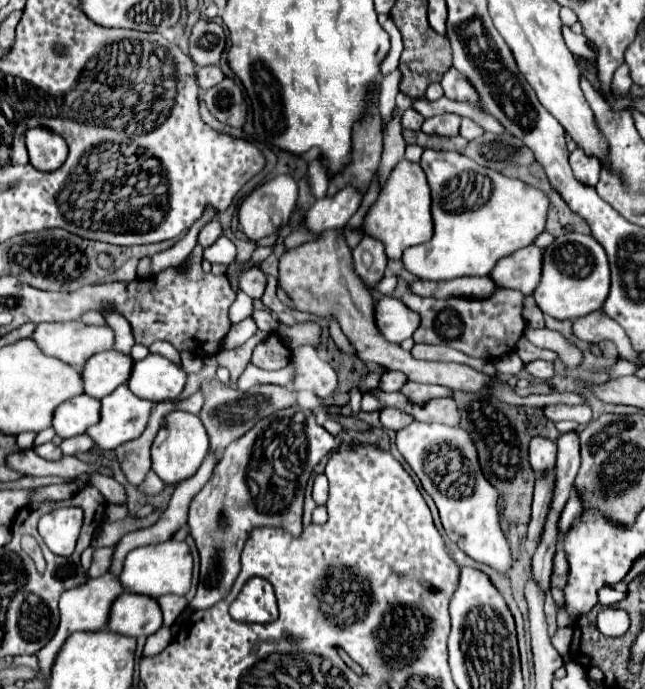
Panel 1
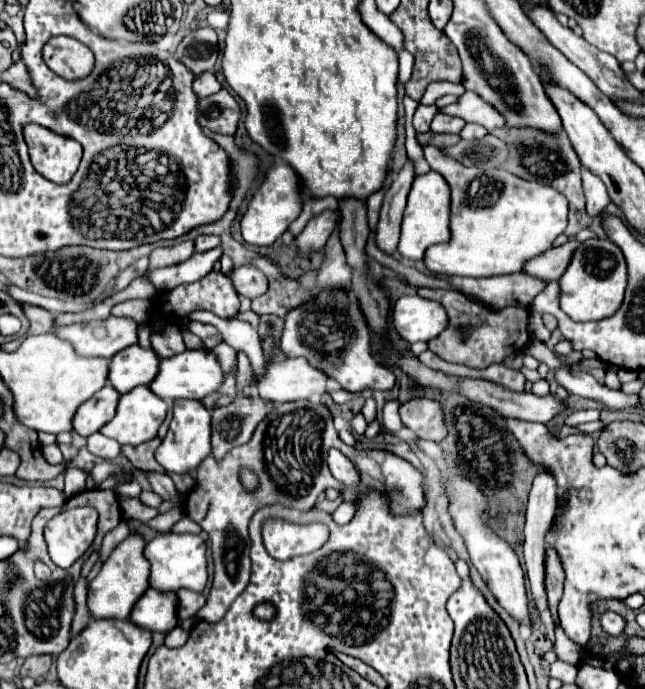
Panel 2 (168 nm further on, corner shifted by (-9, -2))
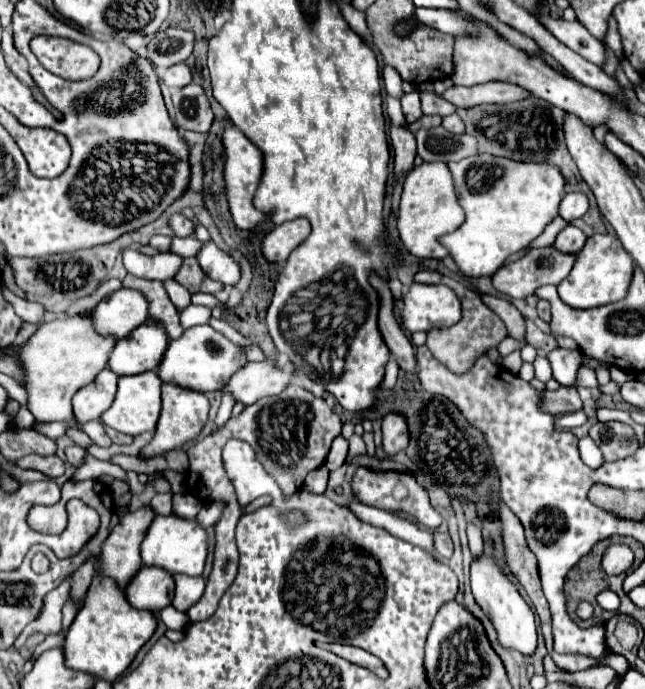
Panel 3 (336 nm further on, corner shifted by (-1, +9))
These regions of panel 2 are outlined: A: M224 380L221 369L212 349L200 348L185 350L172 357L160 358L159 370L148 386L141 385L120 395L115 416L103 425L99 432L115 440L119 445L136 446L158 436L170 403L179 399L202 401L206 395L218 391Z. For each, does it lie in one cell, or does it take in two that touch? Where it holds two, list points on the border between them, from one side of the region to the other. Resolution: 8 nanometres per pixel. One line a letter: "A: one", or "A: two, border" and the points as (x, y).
A: two, border (148, 385), (148, 388), (154, 394), (162, 397), (169, 404)

